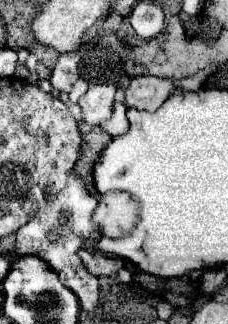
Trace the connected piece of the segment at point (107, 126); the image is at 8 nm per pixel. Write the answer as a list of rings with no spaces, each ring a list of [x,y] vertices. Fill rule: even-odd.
[[[115,102],[115,106],[113,106],[113,116],[111,116],[109,120],[105,120],[105,124],[101,124],[101,128],[103,128],[105,132],[109,132],[111,136],[125,134],[125,132],[129,130],[129,122],[127,122],[127,118],[125,118],[125,112],[127,112],[125,104]]]

